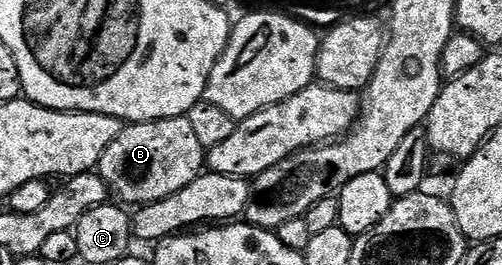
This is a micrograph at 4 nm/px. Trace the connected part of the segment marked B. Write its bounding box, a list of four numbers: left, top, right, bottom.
[97,115,205,207]

